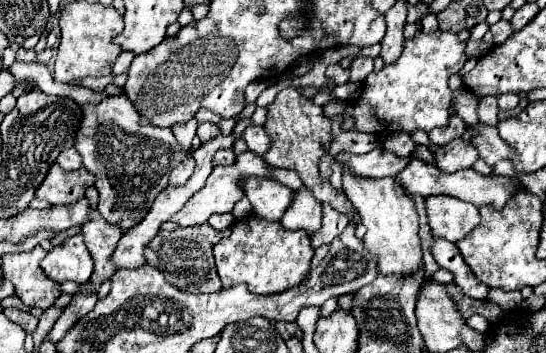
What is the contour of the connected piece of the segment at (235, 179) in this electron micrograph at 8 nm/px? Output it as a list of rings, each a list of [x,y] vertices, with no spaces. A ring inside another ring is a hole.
[[[251,151],[239,155],[233,165],[215,167],[213,173],[209,175],[205,187],[201,187],[201,189],[183,205],[183,209],[177,211],[177,213],[171,217],[171,221],[177,223],[179,227],[193,227],[193,225],[203,225],[213,213],[231,213],[233,205],[243,197],[243,189],[239,187],[239,181],[241,181],[243,177],[251,177],[251,175],[271,177],[271,173],[267,171],[267,163],[265,163],[259,155],[255,155],[255,153],[251,153]]]

